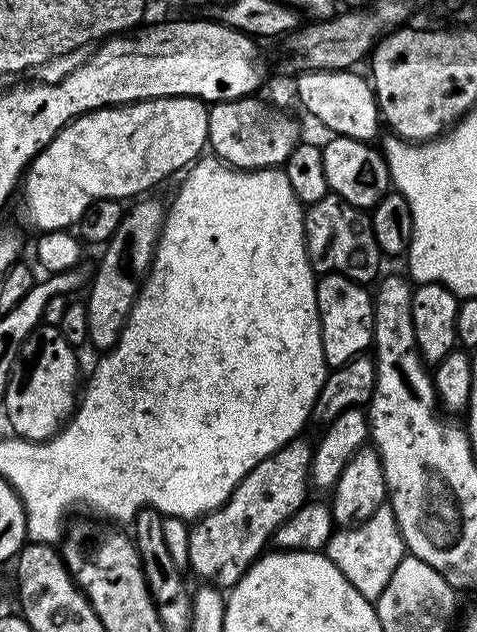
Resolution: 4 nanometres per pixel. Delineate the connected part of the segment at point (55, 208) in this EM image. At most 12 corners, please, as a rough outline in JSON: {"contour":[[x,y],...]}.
{"contour":[[192,95],[79,115],[23,175],[38,232],[132,200],[209,142]]}

